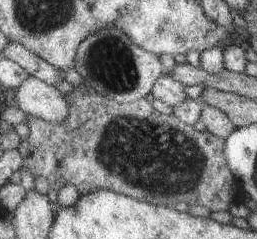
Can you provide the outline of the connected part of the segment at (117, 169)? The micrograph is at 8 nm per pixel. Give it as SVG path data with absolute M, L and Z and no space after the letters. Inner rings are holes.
M83 84L72 88L73 91L64 96L68 103L68 116L54 124L28 115L27 124L31 134L19 148L24 157L23 167L31 171L33 178L46 179L50 190L58 192L69 183L78 190L79 196L97 190L109 190L154 205L172 207L174 203L182 201L188 205L202 205L214 212L228 212L229 206L239 199L241 190L225 165L223 141L218 137L206 131L195 131L192 126L181 123L171 114L158 113L144 98L120 104L100 96Z

